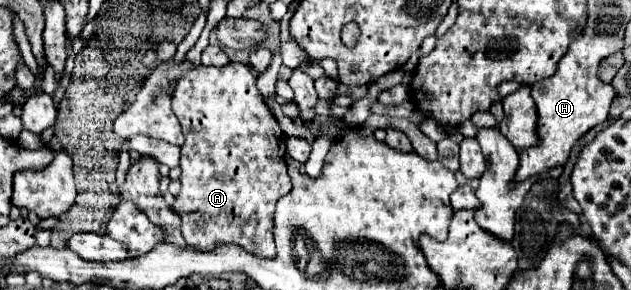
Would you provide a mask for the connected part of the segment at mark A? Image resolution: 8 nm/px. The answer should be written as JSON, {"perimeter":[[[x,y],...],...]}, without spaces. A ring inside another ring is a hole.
{"perimeter":[[[231,61],[223,67],[199,65],[193,73],[179,79],[173,93],[173,113],[177,115],[185,143],[181,147],[181,191],[173,209],[183,219],[183,237],[187,245],[197,249],[211,249],[217,241],[235,243],[245,251],[259,257],[275,257],[273,243],[273,215],[281,195],[291,189],[285,163],[285,133],[281,131],[275,115],[263,101],[255,87],[257,77],[245,63]]]}

